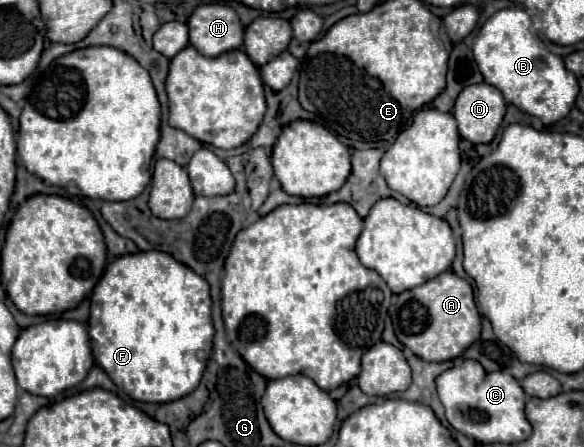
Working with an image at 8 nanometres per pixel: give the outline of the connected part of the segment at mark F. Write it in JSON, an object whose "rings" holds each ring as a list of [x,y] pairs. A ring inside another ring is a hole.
{"rings":[[[149,250],[119,256],[107,264],[93,290],[87,328],[95,364],[101,366],[123,392],[141,402],[177,400],[195,390],[211,356],[213,322],[207,280],[167,252]]]}

